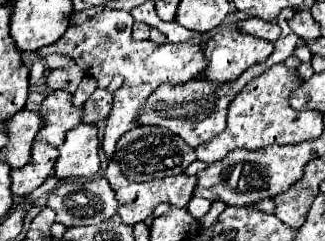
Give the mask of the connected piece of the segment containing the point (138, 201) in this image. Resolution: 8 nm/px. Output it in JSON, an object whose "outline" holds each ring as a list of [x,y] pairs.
{"outline":[[[109,161],[109,167],[105,171],[105,179],[109,181],[111,189],[115,191],[115,197],[119,201],[119,217],[123,223],[127,225],[135,225],[139,221],[145,221],[153,209],[159,205],[159,203],[171,203],[175,207],[187,207],[189,199],[191,199],[191,193],[193,193],[193,187],[195,187],[195,177],[189,177],[189,175],[175,175],[175,177],[165,177],[165,179],[155,179],[155,181],[149,181],[149,183],[133,183],[129,181],[127,177],[123,177],[119,165],[115,161]]]}

